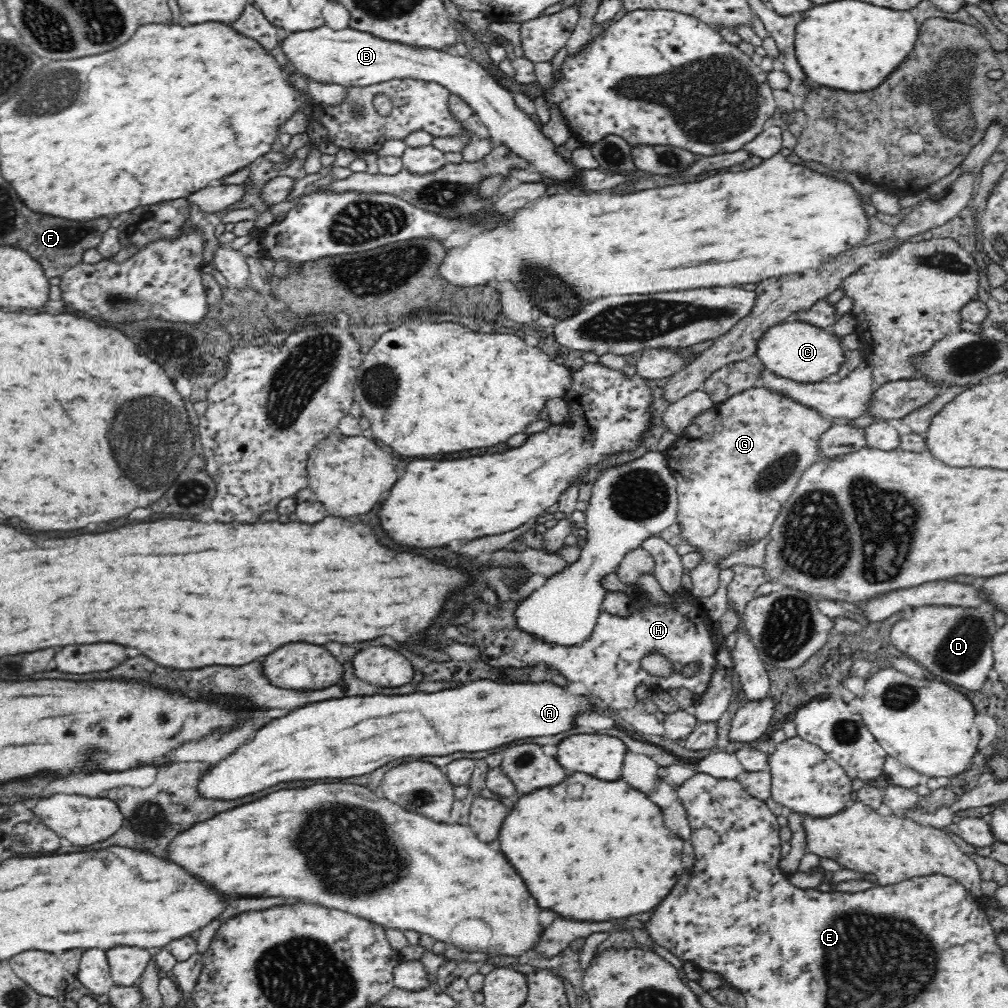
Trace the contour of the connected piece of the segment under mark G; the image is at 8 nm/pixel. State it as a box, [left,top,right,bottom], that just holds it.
[664,386,831,598]

